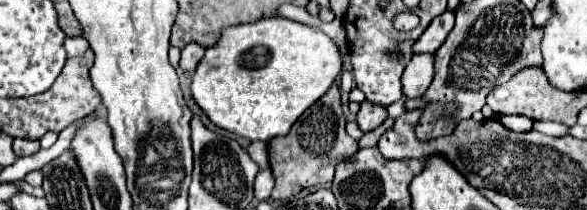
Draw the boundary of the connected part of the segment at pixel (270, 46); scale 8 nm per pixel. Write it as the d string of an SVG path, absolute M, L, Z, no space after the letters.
M264 17L248 25L226 27L214 47L206 49L206 55L198 63L192 77L192 97L210 121L226 131L232 131L248 141L270 141L272 137L286 135L296 119L314 105L342 73L342 51L334 39L322 29L286 19L286 17Z

